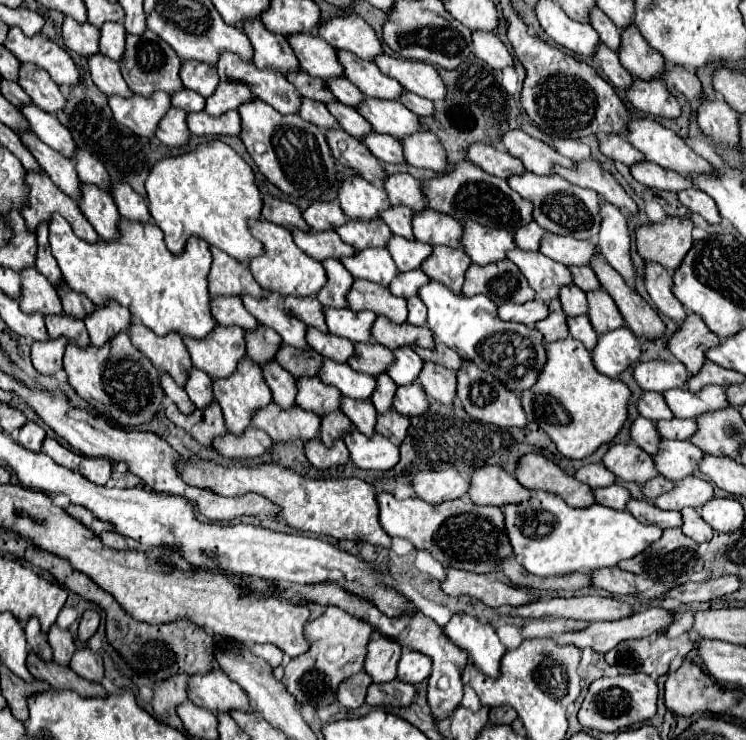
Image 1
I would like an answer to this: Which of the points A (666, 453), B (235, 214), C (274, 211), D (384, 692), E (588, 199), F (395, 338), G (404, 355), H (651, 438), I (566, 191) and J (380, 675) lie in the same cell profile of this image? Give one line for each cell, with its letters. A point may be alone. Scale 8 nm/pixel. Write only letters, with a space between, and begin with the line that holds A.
A
B
C
D
E I
F
G
H
J

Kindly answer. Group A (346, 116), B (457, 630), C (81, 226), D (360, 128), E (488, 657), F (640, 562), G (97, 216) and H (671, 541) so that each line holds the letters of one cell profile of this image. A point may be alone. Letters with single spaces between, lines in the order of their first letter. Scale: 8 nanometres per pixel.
A D
B E
C
F H
G

